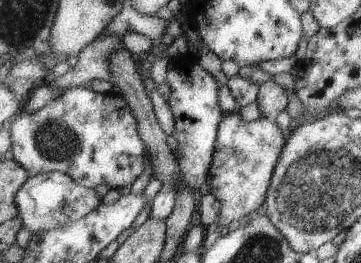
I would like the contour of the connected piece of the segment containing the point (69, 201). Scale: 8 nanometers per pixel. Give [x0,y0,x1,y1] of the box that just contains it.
[16,172,102,235]

